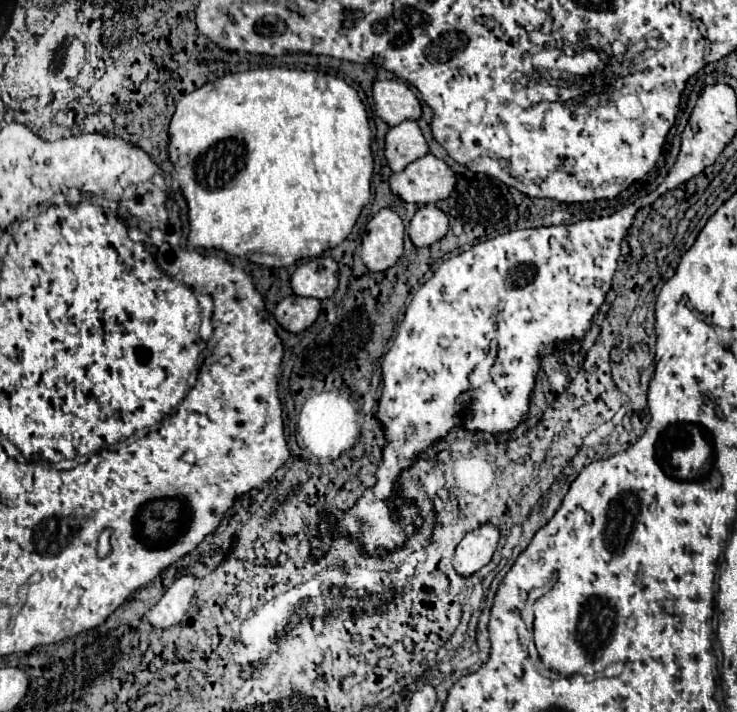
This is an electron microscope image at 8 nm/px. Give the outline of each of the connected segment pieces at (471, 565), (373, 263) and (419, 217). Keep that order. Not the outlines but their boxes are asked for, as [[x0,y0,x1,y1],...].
[[454,523,500,577],[362,209,404,271],[408,205,448,247]]

